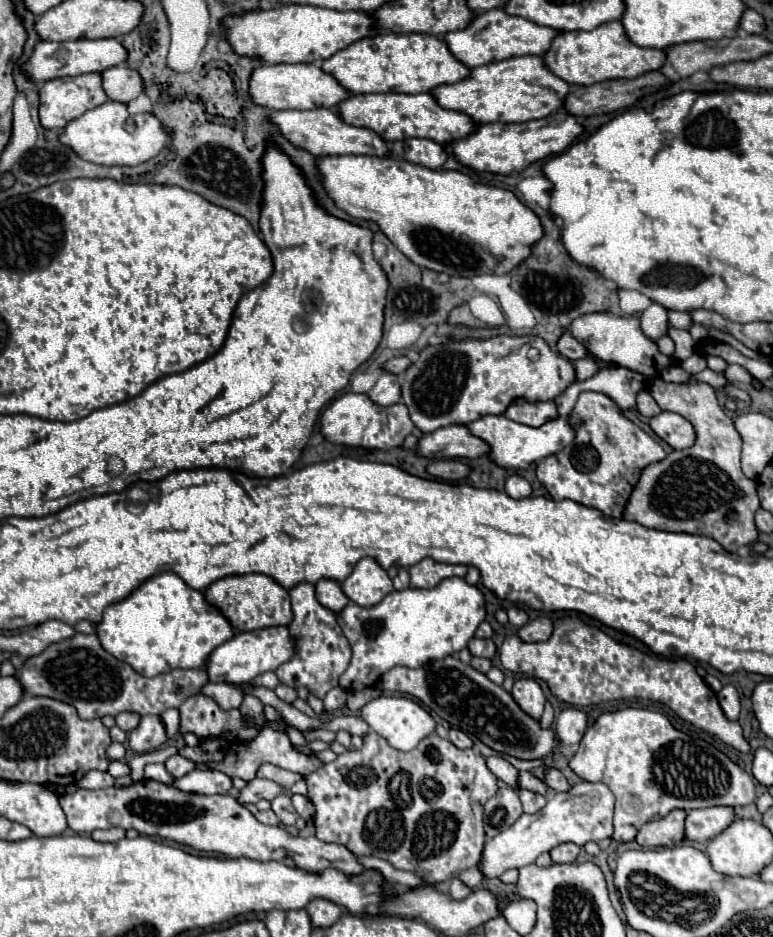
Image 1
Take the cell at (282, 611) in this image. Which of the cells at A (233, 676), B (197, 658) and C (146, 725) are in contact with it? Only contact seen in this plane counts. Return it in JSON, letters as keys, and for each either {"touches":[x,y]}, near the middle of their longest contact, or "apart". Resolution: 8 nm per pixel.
{"A":{"touches":[262,628]},"B":{"touches":[220,610]},"C":"apart"}

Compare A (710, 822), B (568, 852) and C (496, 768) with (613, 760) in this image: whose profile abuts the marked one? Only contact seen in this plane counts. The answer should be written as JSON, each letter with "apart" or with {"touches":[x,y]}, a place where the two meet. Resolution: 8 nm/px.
{"A":{"touches":[713,806]},"B":"apart","C":"apart"}

